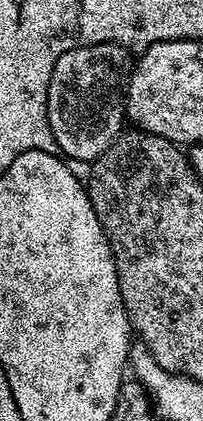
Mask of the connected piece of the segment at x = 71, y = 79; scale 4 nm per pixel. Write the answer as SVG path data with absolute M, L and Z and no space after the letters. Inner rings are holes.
M116 42L79 46L58 56L48 85L48 123L56 138L56 150L73 162L95 162L126 126L126 79L130 74L130 51Z

